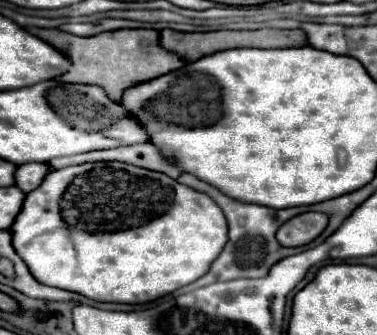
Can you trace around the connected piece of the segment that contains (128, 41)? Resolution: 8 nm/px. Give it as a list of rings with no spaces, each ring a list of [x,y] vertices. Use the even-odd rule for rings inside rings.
[[[27,27],[27,31],[35,33],[45,43],[51,43],[57,51],[61,51],[63,55],[67,55],[73,61],[69,71],[63,73],[61,77],[57,77],[59,81],[93,83],[93,85],[101,87],[113,101],[121,99],[121,93],[127,87],[155,79],[159,75],[181,69],[185,65],[185,61],[181,57],[177,57],[175,53],[171,53],[171,65],[169,65],[169,51],[165,51],[159,45],[159,31],[155,31],[155,29],[119,29],[119,31],[99,33],[93,37],[77,37],[71,33],[63,33],[59,29],[39,29],[39,27]],[[81,47],[83,47],[83,57],[81,57]]]

